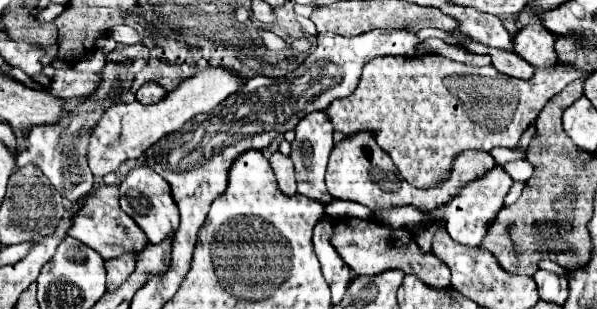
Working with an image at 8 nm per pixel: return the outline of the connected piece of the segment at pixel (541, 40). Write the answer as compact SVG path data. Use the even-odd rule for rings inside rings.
M529 24L515 36L515 52L533 66L553 68L557 64L555 42L557 36L543 24Z

